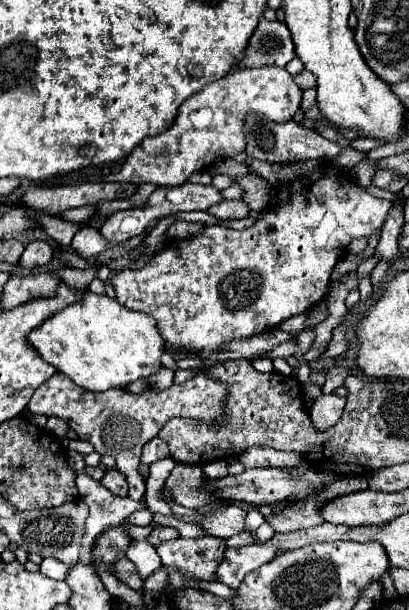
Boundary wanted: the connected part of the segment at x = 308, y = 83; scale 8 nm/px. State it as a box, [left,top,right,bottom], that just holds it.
[293,71,317,89]

